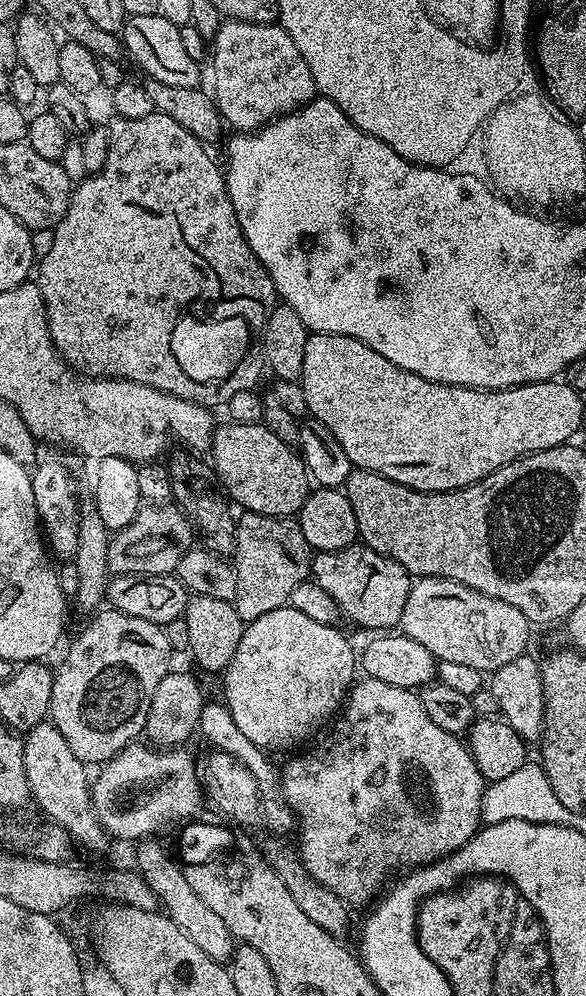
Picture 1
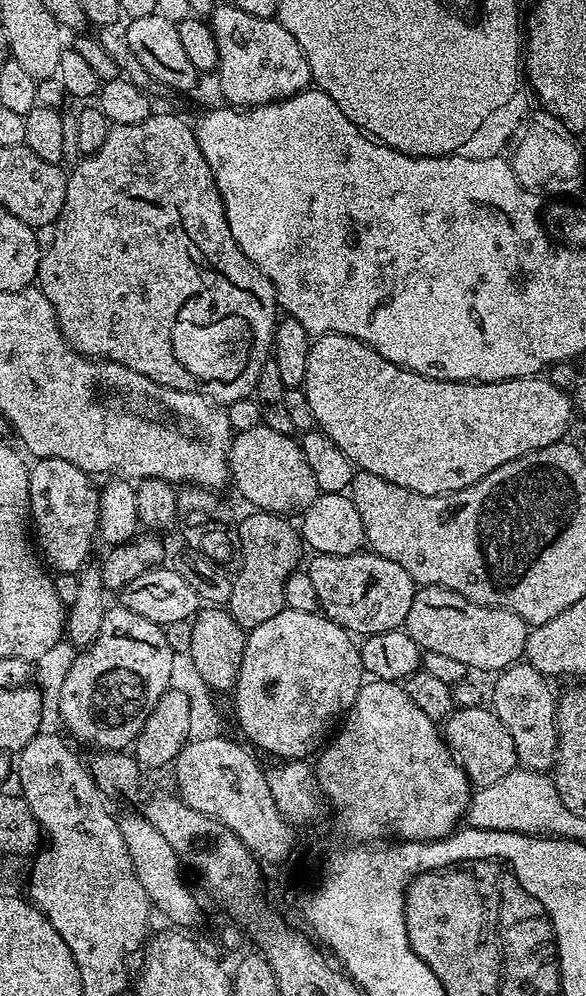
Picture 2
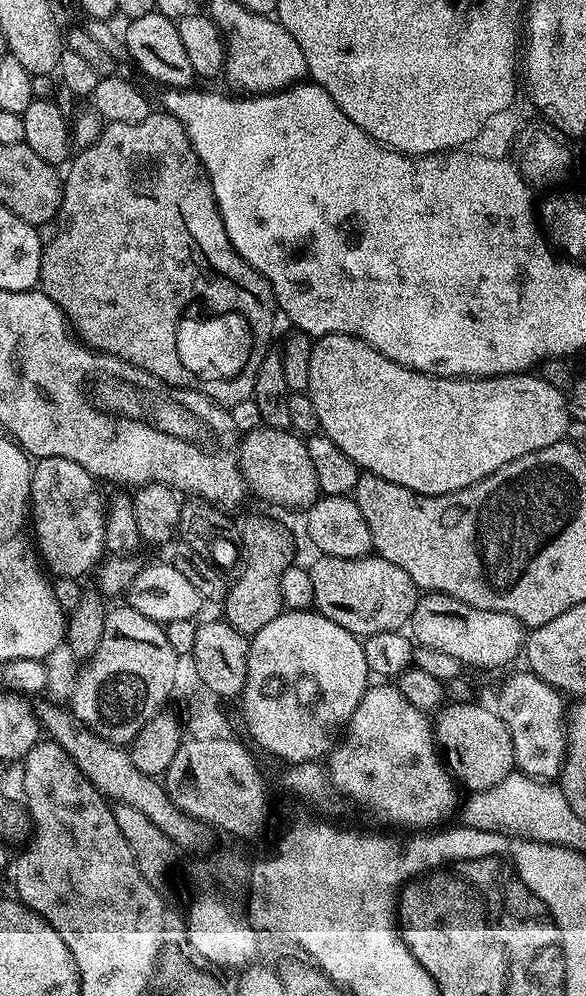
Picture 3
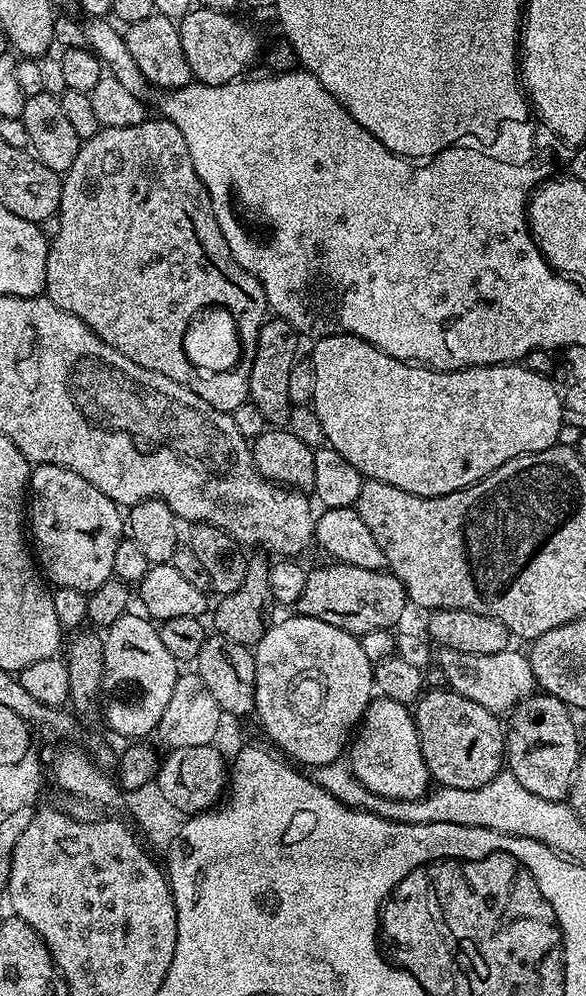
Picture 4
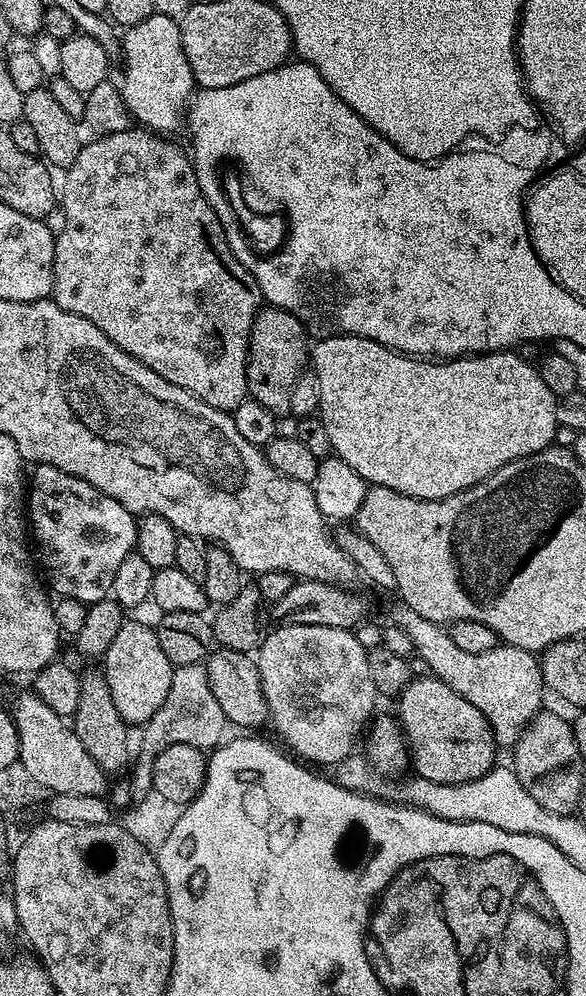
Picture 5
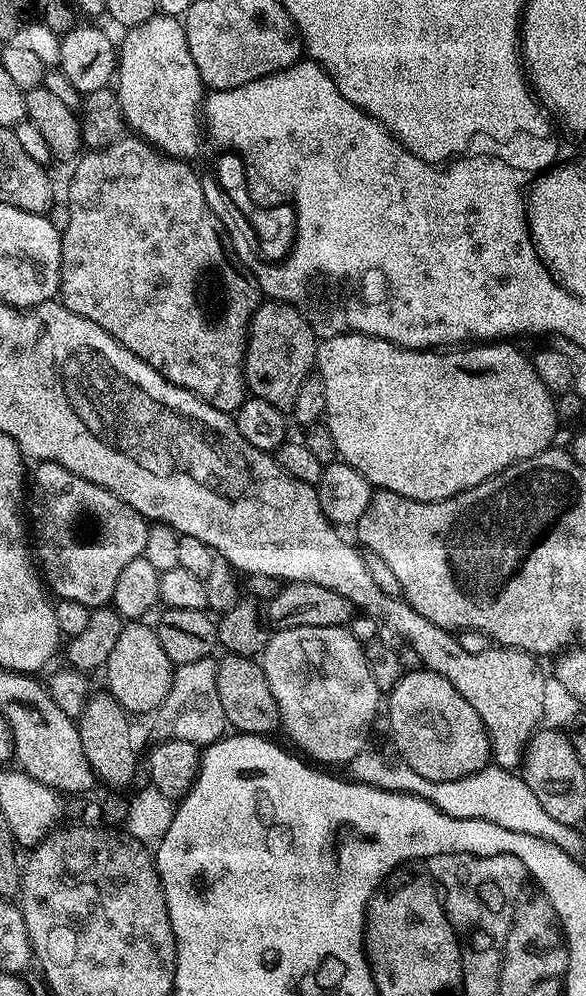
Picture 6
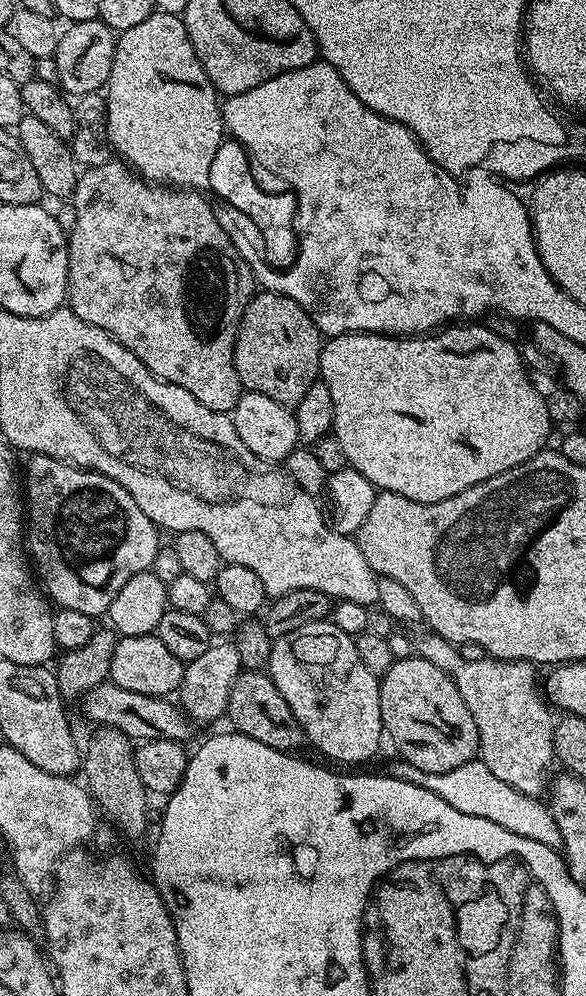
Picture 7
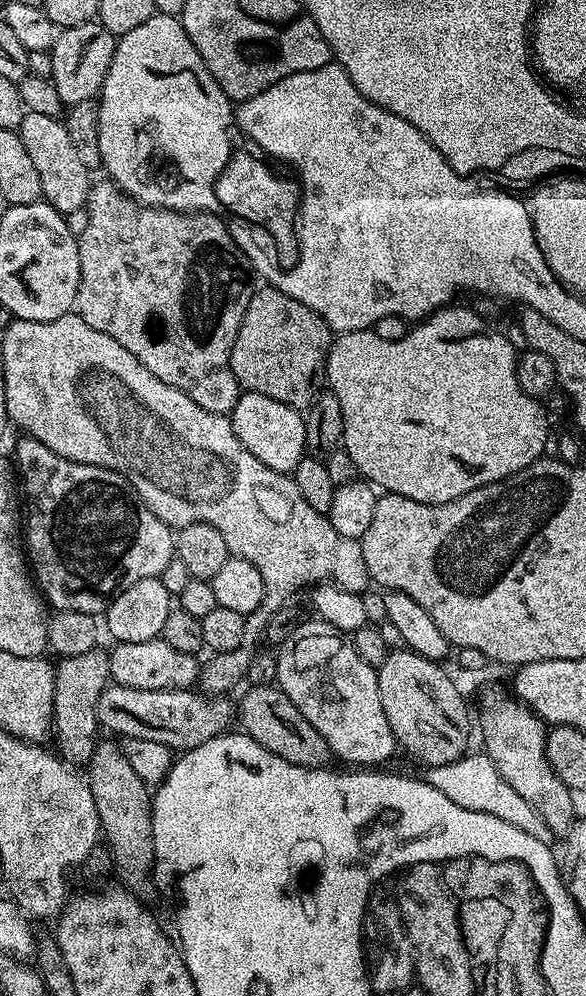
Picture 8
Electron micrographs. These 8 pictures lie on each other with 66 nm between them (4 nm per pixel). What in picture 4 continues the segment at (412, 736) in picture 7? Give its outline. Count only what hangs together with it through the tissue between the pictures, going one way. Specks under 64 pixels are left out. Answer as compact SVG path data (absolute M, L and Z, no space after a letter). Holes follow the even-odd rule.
M441 687L425 691L415 701L414 715L422 746L422 758L428 767L429 777L439 787L474 790L478 786L486 786L486 782L500 775L506 764L506 728L497 713L486 710L486 706L478 706L478 702L470 702L470 698L462 698L462 694L447 687Z

